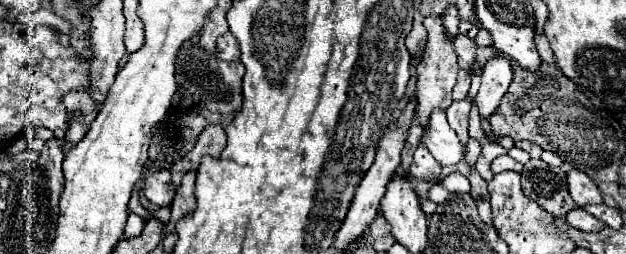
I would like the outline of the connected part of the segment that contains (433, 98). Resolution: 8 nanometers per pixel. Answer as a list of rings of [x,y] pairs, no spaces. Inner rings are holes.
[[[428,16],[424,18],[424,26],[428,32],[428,48],[424,52],[424,58],[418,64],[418,110],[416,120],[422,124],[422,128],[428,128],[432,110],[446,110],[452,104],[452,88],[456,84],[458,74],[458,62],[452,48],[452,42],[446,40],[446,34],[442,32],[442,20],[440,16]]]

